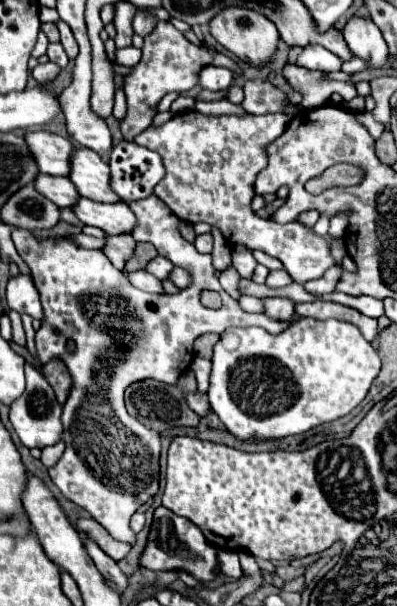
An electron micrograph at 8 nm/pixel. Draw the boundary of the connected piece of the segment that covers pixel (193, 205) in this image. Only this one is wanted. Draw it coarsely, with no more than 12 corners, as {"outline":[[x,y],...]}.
{"outline":[[173,115],[137,135],[183,221],[277,257],[297,283],[341,237],[251,211],[289,117]]}

